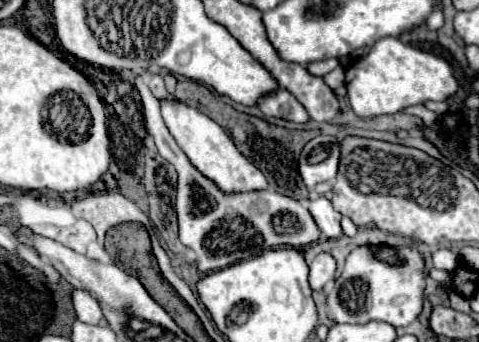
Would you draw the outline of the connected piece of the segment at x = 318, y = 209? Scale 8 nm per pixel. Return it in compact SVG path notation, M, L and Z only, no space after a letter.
M318 197L318 199L310 201L308 209L310 209L310 213L312 213L312 217L314 217L314 221L320 227L320 231L322 231L324 237L338 239L338 237L344 235L342 233L342 225L340 225L342 215L340 215L340 211L336 211L332 207L332 201L330 199Z

